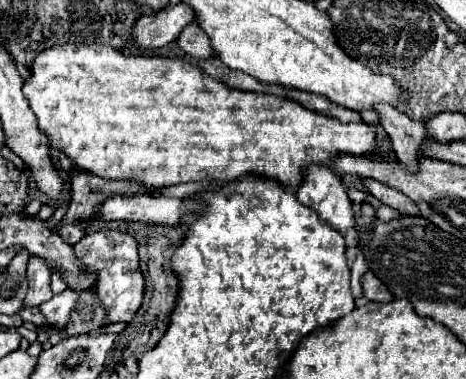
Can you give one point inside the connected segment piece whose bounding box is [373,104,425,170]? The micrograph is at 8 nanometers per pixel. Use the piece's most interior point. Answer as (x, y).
(407, 135)

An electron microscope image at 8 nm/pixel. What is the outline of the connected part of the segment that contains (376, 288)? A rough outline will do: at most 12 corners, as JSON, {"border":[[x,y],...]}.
{"border":[[373,272],[361,278],[363,294],[373,302],[391,302],[393,294]]}

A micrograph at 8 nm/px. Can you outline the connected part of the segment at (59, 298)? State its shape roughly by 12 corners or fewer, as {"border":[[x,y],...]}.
{"border":[[67,288],[39,310],[55,328],[63,328],[77,302],[77,292]]}

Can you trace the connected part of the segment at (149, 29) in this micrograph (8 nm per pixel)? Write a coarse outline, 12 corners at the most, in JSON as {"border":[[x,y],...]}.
{"border":[[181,2],[133,26],[133,42],[159,48],[195,22],[195,10]]}

